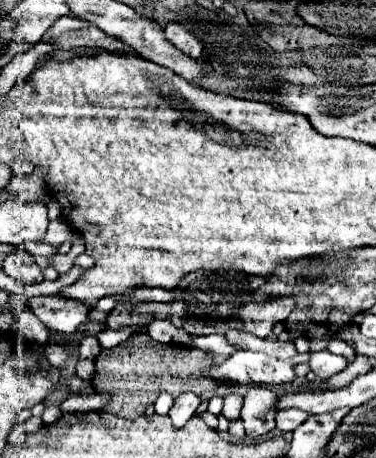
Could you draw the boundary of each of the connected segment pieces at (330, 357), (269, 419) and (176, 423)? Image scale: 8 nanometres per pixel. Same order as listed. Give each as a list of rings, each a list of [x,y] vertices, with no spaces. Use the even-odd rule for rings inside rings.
[[[323,350],[323,352],[311,352],[309,354],[309,366],[311,366],[311,372],[315,376],[327,380],[333,374],[339,374],[341,370],[345,370],[347,360],[343,356],[331,354],[329,350]]]
[[[251,388],[241,408],[241,420],[249,438],[259,438],[275,430],[275,412],[269,408],[277,394],[269,388]]]
[[[191,392],[181,394],[181,396],[175,400],[173,408],[169,410],[169,416],[171,416],[173,428],[181,428],[181,426],[183,426],[193,414],[195,414],[199,402],[201,402],[201,400],[199,400],[195,394],[191,394]]]

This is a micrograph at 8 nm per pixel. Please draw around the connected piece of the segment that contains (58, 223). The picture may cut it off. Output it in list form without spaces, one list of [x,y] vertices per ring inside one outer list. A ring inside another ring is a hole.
[[[61,219],[50,221],[47,232],[44,237],[44,242],[53,246],[60,246],[66,241],[71,241],[73,231],[66,222]]]

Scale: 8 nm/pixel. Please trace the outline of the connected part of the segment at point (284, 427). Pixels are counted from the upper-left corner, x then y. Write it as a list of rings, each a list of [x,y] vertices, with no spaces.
[[[297,408],[281,410],[281,412],[277,412],[277,430],[281,430],[281,432],[293,432],[307,418],[309,418],[309,414],[303,412],[303,410],[297,410]]]

